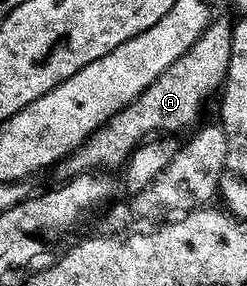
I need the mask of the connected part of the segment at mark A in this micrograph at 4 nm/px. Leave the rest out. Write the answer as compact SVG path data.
M212 19L201 38L197 38L197 42L193 42L193 46L189 46L189 50L185 50L185 54L181 54L181 58L169 66L169 70L162 72L133 103L113 114L113 118L105 121L81 147L62 161L62 175L70 178L78 172L122 169L135 149L156 134L175 134L171 132L183 132L191 127L194 129L200 123L199 115L207 99L222 89L223 81L227 78L231 61L231 25L230 19Z

